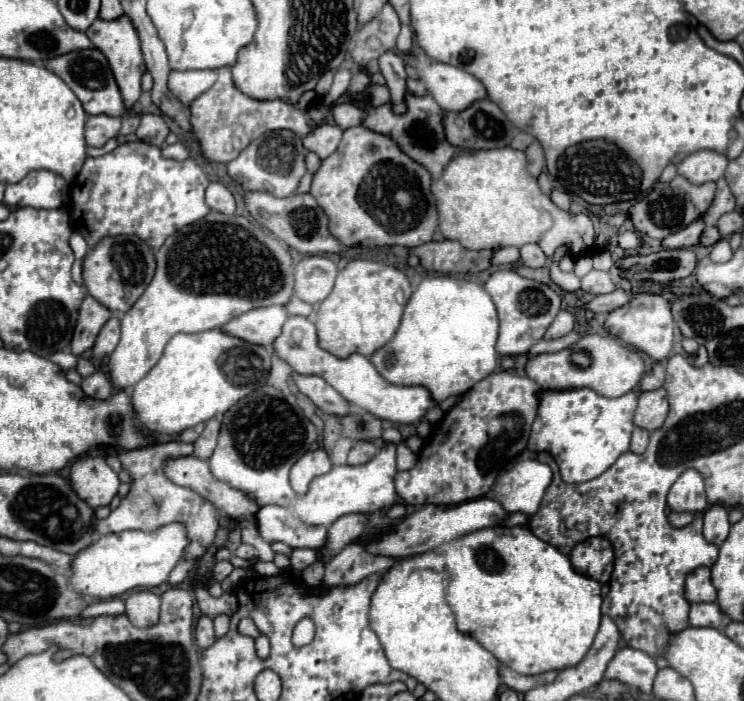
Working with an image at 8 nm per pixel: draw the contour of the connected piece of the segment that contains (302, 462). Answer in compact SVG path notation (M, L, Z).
M318 448L314 452L306 452L290 470L290 484L296 494L304 494L308 490L308 484L314 476L326 474L332 468L332 462L328 454Z

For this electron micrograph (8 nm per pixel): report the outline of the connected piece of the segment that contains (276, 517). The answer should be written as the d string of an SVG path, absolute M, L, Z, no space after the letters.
M260 506L256 512L258 534L266 542L284 542L290 548L322 548L328 530L300 524L300 520L286 516L280 506Z

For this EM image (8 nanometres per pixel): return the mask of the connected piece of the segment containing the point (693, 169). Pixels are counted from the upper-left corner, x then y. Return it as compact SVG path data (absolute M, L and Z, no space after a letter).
M698 150L678 164L678 174L690 180L692 184L704 184L720 180L724 176L726 166L728 166L726 156L720 156L718 152L712 150Z

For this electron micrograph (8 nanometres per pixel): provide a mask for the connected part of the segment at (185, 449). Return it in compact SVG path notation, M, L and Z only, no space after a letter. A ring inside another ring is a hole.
M172 440L166 444L154 444L150 448L136 448L136 450L128 450L128 452L118 452L122 468L132 478L130 492L126 494L126 498L120 500L120 504L110 512L108 518L104 518L104 520L92 518L92 528L96 534L112 534L112 532L124 532L124 530L154 532L164 524L172 524L172 522L184 524L190 542L184 550L182 560L170 572L170 578L168 578L170 586L184 582L192 574L192 570L198 566L198 558L206 554L206 550L214 542L216 530L220 526L220 520L216 520L218 510L214 504L204 500L200 494L192 492L190 488L170 482L164 476L164 460L166 458L180 458L180 456L188 456L188 454L192 454L192 444L186 444L180 440Z

